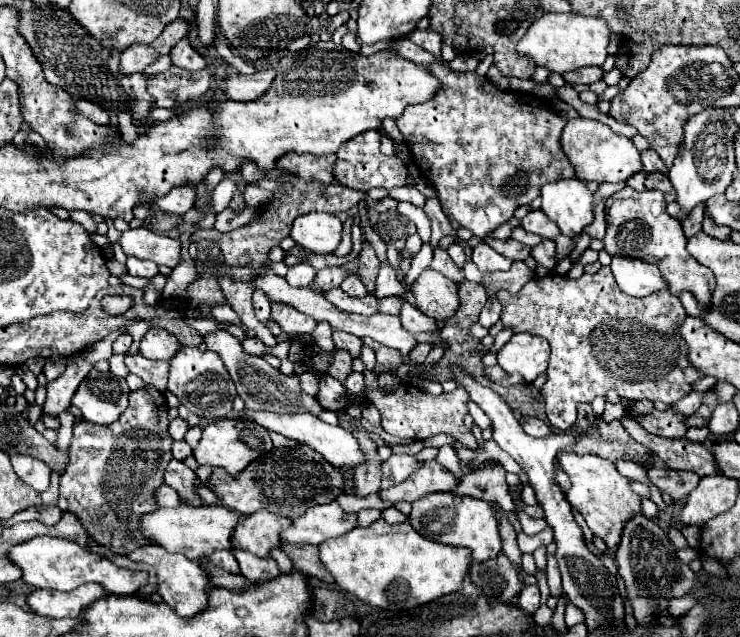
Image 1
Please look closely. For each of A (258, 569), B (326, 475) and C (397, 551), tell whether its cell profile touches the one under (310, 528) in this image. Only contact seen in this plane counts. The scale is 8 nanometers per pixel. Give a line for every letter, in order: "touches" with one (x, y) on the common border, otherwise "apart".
A: apart
B: touches (311, 507)
C: touches (338, 536)

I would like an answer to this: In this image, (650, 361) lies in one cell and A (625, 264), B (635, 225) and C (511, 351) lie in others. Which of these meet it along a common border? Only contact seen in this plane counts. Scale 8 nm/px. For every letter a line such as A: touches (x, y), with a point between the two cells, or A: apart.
A: touches (628, 293)
B: touches (672, 293)
C: touches (540, 337)

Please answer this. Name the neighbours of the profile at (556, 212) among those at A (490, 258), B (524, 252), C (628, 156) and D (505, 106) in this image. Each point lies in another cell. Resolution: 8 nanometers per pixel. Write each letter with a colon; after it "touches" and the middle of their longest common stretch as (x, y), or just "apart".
A: apart
B: apart
C: touches (581, 179)
D: touches (555, 181)

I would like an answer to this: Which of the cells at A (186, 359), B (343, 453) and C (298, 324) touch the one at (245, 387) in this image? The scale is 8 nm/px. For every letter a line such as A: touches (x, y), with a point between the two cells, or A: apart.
A: touches (226, 369)
B: touches (282, 413)
C: apart

